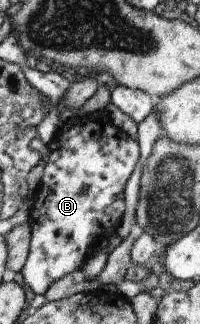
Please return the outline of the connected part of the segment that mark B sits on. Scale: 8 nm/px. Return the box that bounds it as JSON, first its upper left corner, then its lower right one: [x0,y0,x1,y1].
[21,117,140,295]

